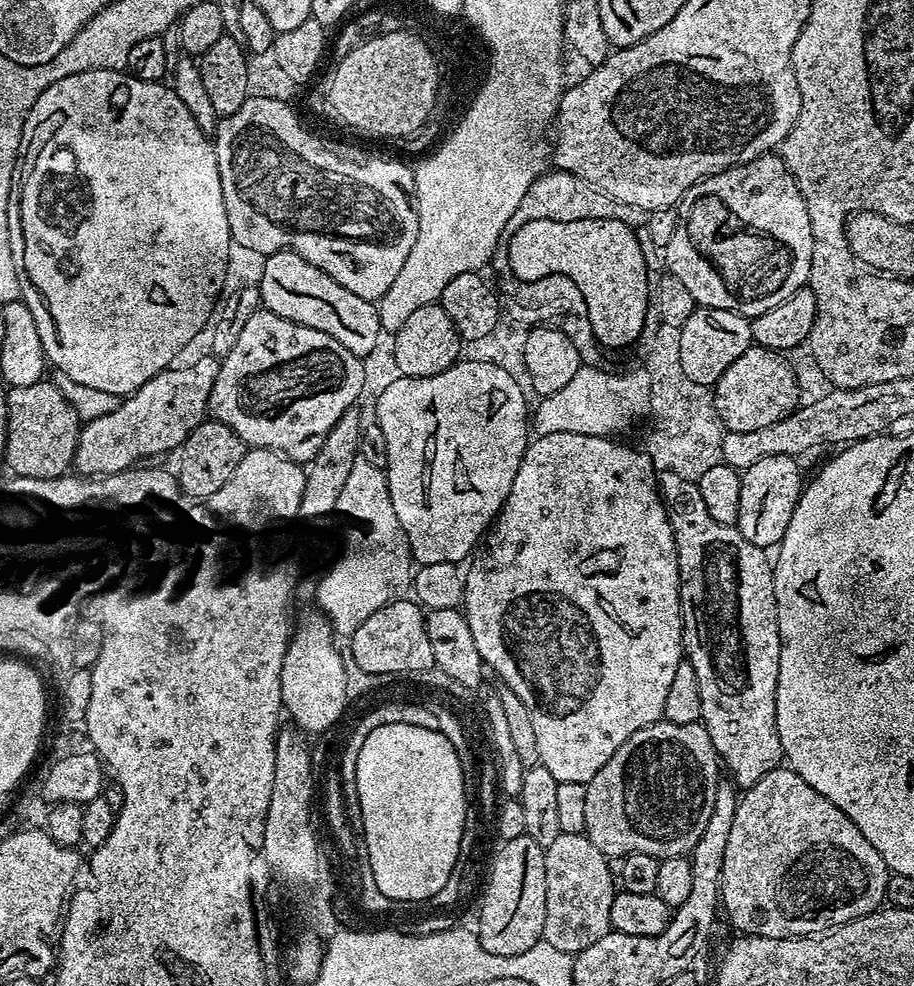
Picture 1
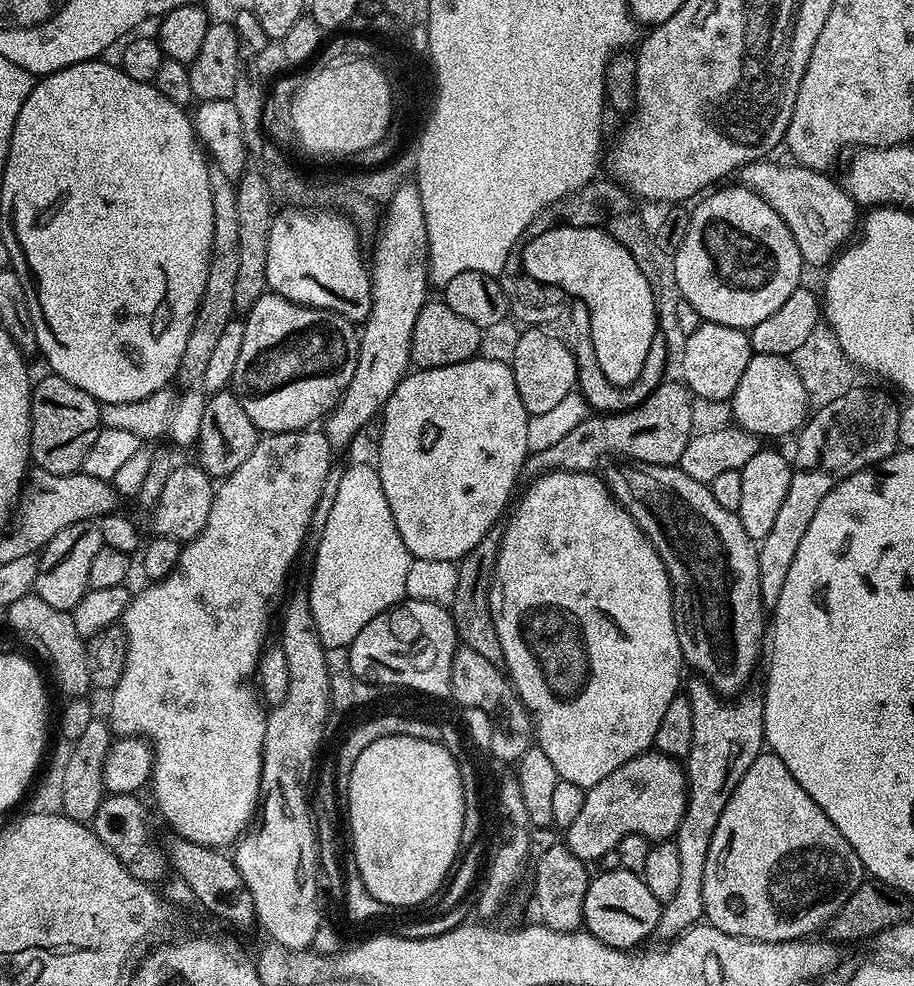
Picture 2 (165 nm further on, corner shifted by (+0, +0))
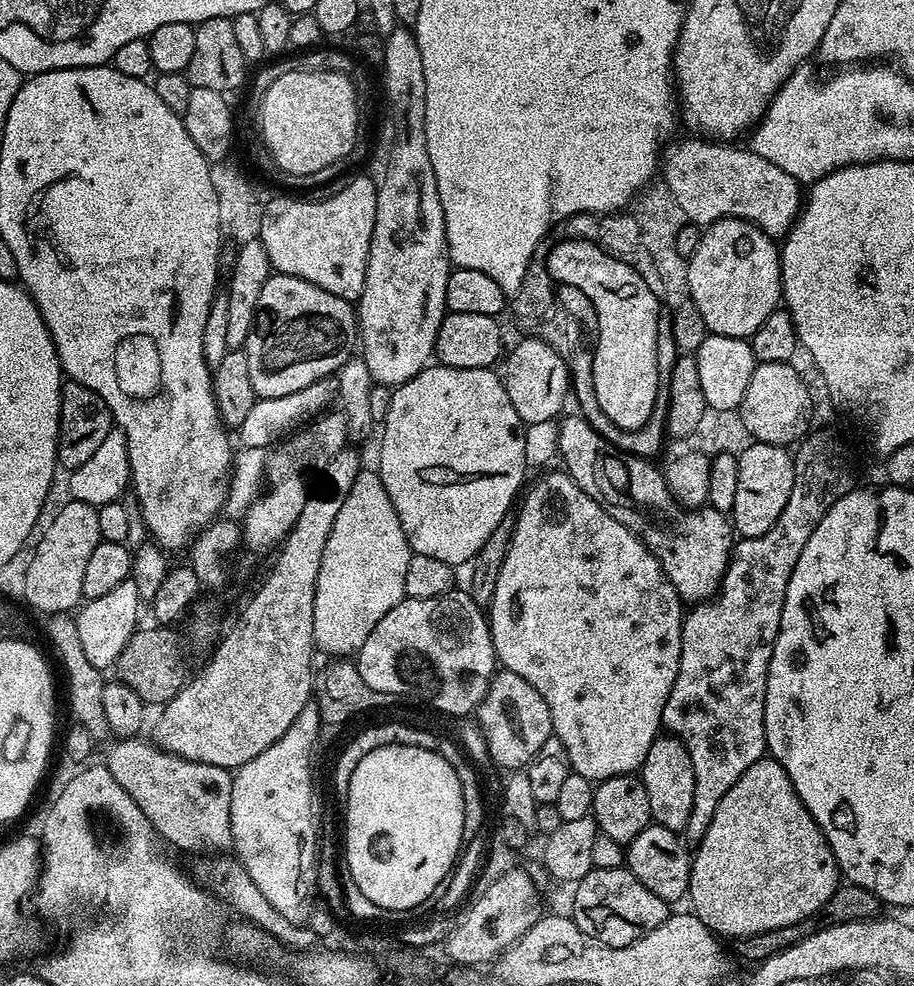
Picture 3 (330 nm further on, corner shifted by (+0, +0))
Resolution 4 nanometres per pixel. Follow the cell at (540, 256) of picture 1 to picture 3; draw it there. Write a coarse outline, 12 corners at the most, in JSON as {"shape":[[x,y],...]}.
{"shape":[[561,239],[546,271],[596,311],[594,394],[639,432],[656,412],[662,304],[626,262]]}

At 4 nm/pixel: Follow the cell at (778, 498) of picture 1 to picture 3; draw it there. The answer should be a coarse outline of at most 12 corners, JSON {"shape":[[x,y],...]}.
{"shape":[[754,443],[738,456],[730,513],[741,537],[778,522],[794,490],[787,447]]}

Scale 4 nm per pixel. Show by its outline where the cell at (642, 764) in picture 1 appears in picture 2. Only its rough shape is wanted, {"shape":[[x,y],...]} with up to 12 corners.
{"shape":[[649,750],[584,793],[566,845],[615,853],[626,834],[673,839],[688,774]]}

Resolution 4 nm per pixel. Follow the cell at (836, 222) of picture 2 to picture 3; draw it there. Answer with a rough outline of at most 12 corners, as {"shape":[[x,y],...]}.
{"shape":[[747,147],[663,149],[667,195],[694,224],[788,235],[802,185]]}

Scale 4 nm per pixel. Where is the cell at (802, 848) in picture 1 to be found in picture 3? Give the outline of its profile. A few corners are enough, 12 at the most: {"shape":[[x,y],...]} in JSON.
{"shape":[[771,758],[726,790],[687,899],[720,938],[801,924],[842,884]]}

